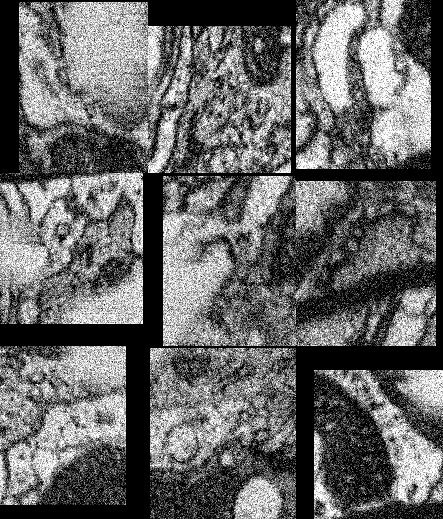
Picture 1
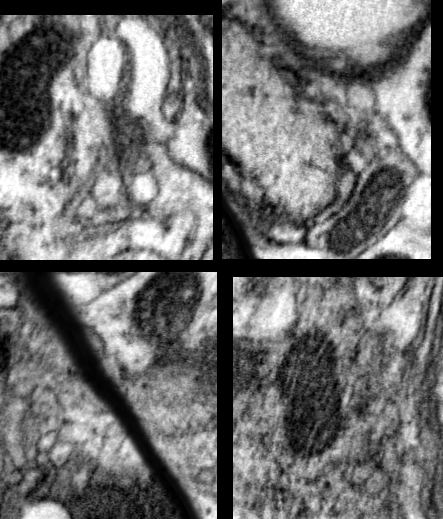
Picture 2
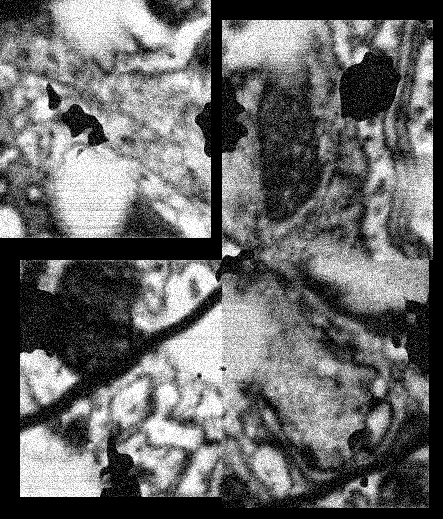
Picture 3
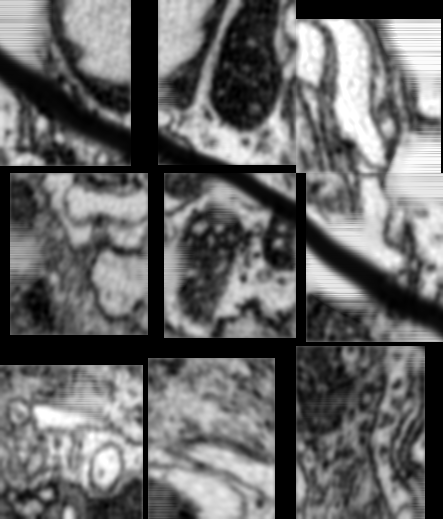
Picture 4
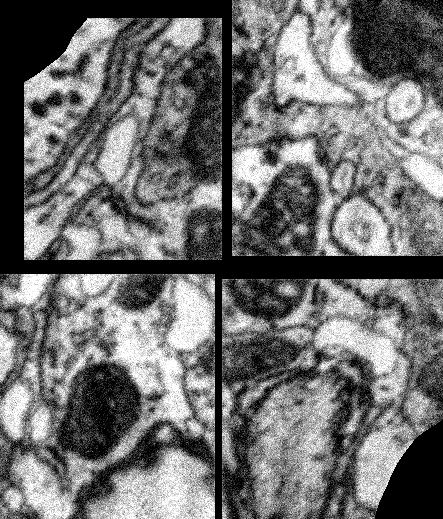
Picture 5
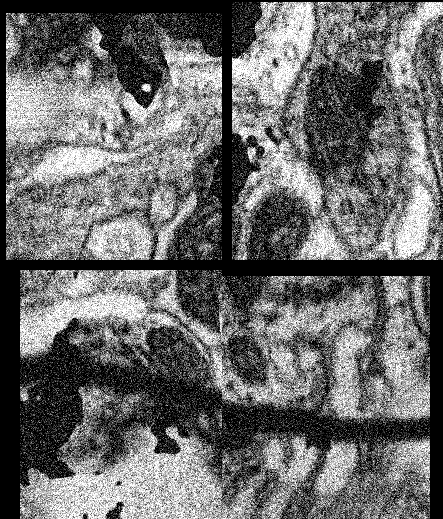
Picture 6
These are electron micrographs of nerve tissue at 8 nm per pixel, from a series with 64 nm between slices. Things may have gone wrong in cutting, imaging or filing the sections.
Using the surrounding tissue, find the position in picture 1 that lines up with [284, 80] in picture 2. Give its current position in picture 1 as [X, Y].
[342, 279]

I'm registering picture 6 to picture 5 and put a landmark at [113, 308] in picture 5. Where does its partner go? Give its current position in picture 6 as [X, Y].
[260, 385]

